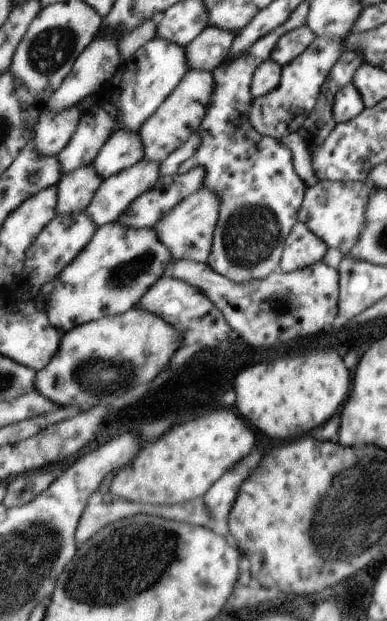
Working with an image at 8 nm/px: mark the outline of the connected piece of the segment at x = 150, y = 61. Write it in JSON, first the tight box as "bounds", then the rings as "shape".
{"bounds":[116,38,190,131],"shape":[[[153,38],[142,45],[131,57],[121,61],[116,83],[120,89],[118,129],[138,131],[161,102],[175,89],[181,77],[190,69],[187,49],[170,40]]]}

